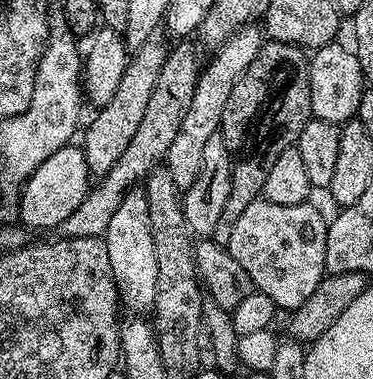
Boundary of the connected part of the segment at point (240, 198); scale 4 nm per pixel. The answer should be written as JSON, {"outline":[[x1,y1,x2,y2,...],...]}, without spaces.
{"outline":[[269,40,268,42,262,43,261,49,259,50,259,54,257,55,257,59,258,59,258,61,261,61,261,62,264,62,264,60,277,60,277,65,275,65,273,69,264,68,264,66,263,66,264,63,261,63,261,62,254,64,251,69,251,81,253,80,254,86,257,88,261,88,261,87,269,88,269,93,267,93,266,96,262,98,261,104,257,100,253,100,250,102,249,108,251,111,253,111,253,113,251,113,250,116,237,116,234,118,233,121,230,122,230,124,229,124,229,121,222,123,222,125,219,129,221,137,223,138,223,142,225,143,225,145,227,146,227,150,229,151,229,155,232,156,232,158,233,158,233,165,231,166,231,194,227,194,227,202,223,206,223,214,219,214,219,222,215,222,215,230,213,231,211,238,212,238,212,240,215,241,215,243,224,244,226,246,229,245,229,243,231,242,231,230,235,230,235,222,239,222,239,214,243,214,243,210,247,210,247,206,251,206,251,202,255,202,256,200,258,200,258,198,262,195,262,193,264,193,265,183,267,182,267,173,270,172,271,165,273,165,275,163,275,158,279,158,279,154,283,154,283,150,287,150,288,148,292,148,292,147,294,147,294,145,296,145,297,139,299,138,299,134,303,130,303,126,305,125,306,122,308,122,311,119,312,114,313,114,313,111,311,110,311,74,309,73,310,57,307,55,306,49,300,48,299,46,295,46,294,44,284,44,283,42,279,42,278,40]]}

